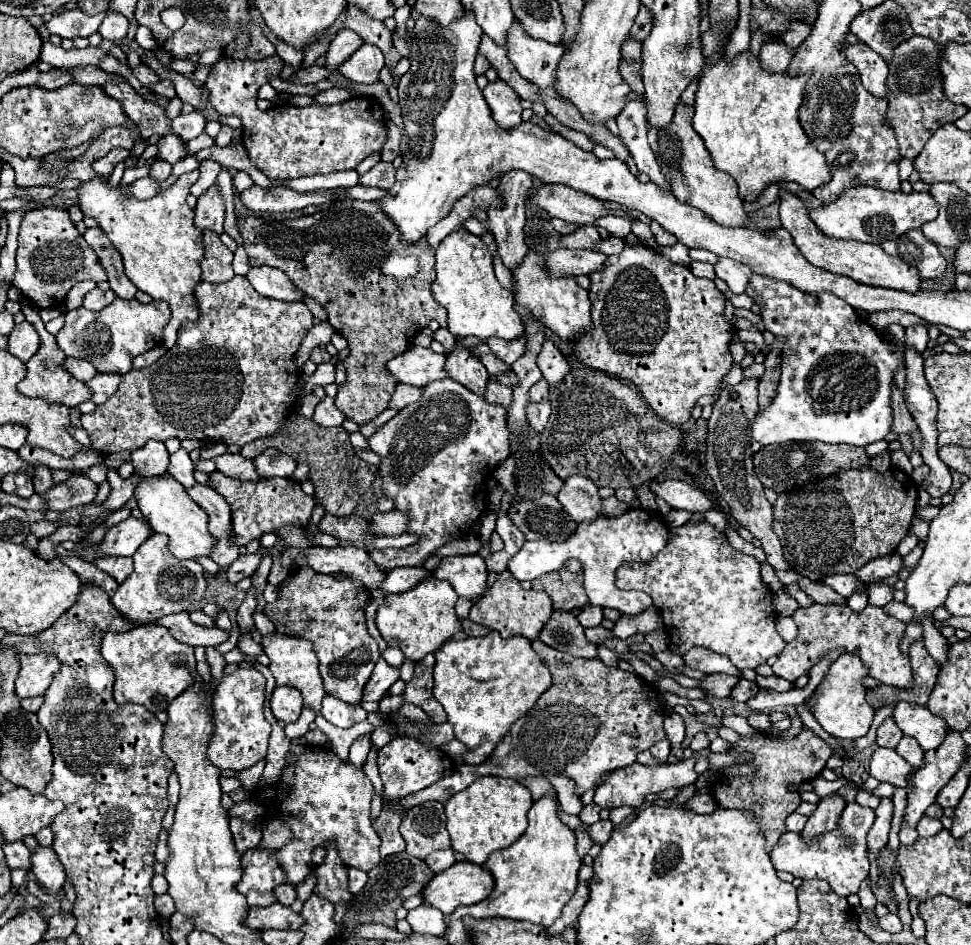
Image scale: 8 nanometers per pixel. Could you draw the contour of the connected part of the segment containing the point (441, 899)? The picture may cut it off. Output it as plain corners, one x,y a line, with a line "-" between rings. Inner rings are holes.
456,862
446,872
436,874
422,890
424,904
438,908
444,916
452,914
456,906
470,906
490,896
492,884
490,872
472,862

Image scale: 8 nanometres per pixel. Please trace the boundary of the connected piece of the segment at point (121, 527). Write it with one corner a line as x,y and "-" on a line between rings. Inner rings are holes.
128,518
112,528
108,528
102,542
94,546
94,560
92,564
102,556
134,556
138,546
152,534
152,528
146,524
146,520

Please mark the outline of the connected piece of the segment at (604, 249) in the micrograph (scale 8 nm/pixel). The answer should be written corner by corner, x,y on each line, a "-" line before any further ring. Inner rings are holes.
606,238
606,240
600,240
594,250
602,252
606,256
612,256
612,254
620,254
622,248
624,248
624,240
622,238

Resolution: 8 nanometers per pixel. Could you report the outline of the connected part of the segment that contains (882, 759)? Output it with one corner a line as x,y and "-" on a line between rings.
878,748
870,760
870,776
880,782
890,782
894,786
906,786
906,780
914,768
902,760
892,748

